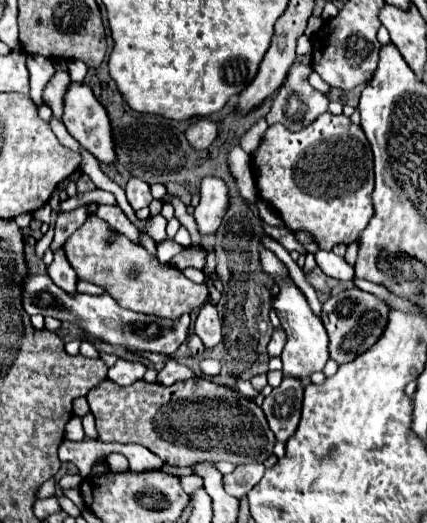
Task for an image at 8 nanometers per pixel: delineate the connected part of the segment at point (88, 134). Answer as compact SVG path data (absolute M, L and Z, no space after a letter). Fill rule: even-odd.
M70 82L70 88L66 90L66 102L64 102L64 114L62 114L64 126L66 130L90 152L98 158L98 162L104 164L112 164L116 162L116 154L114 154L114 140L112 140L112 128L110 128L110 120L108 114L104 110L104 106L94 98L92 90L88 84L78 84L78 82Z

